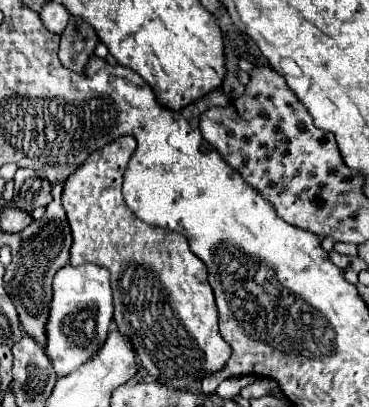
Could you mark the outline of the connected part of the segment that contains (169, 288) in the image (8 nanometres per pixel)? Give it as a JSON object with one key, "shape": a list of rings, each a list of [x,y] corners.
{"shape":[[[128,135],[126,139],[118,139],[118,143],[110,143],[110,147],[90,155],[90,159],[64,183],[62,205],[66,209],[74,239],[70,249],[70,263],[74,267],[94,263],[110,271],[116,307],[114,323],[118,325],[118,331],[130,339],[142,367],[158,383],[182,391],[200,391],[202,379],[220,371],[222,363],[230,359],[230,345],[224,343],[218,331],[218,309],[214,303],[212,287],[208,283],[206,265],[190,251],[186,237],[146,225],[130,211],[130,207],[126,207],[122,197],[122,181],[134,151],[134,137]]]}

